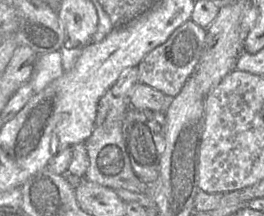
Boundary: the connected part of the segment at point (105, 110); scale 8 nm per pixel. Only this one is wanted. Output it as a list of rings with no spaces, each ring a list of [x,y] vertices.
[[[116,82],[100,99],[94,130],[85,141],[90,165],[84,178],[114,190],[127,189],[133,192],[148,193],[149,185],[134,173],[123,142],[121,126],[125,112],[130,105],[128,93],[120,93]]]

